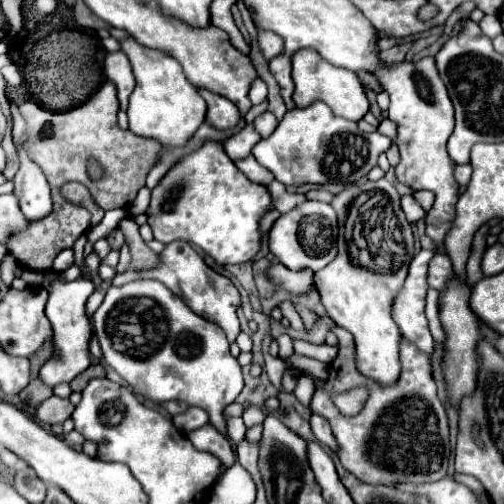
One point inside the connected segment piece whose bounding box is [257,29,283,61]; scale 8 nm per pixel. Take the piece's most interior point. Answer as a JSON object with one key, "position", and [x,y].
{"position":[267,41]}

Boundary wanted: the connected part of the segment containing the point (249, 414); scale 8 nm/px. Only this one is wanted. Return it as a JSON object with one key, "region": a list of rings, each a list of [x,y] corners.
{"region":[[[250,405],[243,412],[244,413],[241,417],[244,420],[246,428],[251,428],[256,424],[263,423],[266,417],[266,414],[262,413],[265,412],[265,410],[262,407],[256,405]]]}

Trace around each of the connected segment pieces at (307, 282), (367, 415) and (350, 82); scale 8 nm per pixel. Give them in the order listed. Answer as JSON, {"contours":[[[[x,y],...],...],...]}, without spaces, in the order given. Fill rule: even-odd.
{"contours":[[[[273,263],[267,273],[277,285],[285,287],[291,293],[305,293],[313,285],[311,271],[291,271],[291,269],[283,267],[281,263]]],[[[333,327],[331,331],[339,339],[339,355],[327,365],[329,377],[325,385],[315,391],[309,409],[317,415],[323,415],[331,423],[341,465],[357,479],[379,485],[439,481],[447,471],[451,447],[447,413],[437,397],[437,385],[431,377],[429,359],[407,339],[403,339],[401,377],[395,385],[381,387],[357,371],[353,359],[353,335],[343,327]],[[355,387],[367,387],[369,399],[355,417],[345,417],[337,411],[331,397]]],[[[311,48],[293,53],[291,65],[293,65],[293,81],[295,81],[293,101],[297,107],[309,107],[315,101],[323,101],[333,109],[335,115],[345,117],[349,121],[359,121],[369,111],[369,101],[367,101],[365,89],[361,87],[357,75],[353,71],[347,71],[347,69],[341,69],[341,67],[327,63]]]]}

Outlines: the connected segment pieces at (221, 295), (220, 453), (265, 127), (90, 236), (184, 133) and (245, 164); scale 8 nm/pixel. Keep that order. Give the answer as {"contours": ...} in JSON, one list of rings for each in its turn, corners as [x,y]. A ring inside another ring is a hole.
{"contours":[[[[173,241],[169,245],[165,245],[165,249],[159,253],[159,265],[157,267],[151,267],[151,269],[145,269],[145,271],[125,271],[125,273],[119,273],[115,275],[113,279],[113,285],[115,287],[121,287],[129,281],[135,281],[135,279],[157,279],[161,281],[163,285],[167,285],[175,295],[179,295],[181,299],[185,299],[185,303],[201,317],[217,323],[227,339],[233,343],[235,337],[239,335],[239,319],[237,319],[237,307],[241,305],[241,297],[239,297],[239,291],[237,287],[223,275],[219,275],[217,271],[213,271],[205,261],[203,257],[187,243],[187,241]]],[[[207,423],[207,425],[203,425],[203,427],[195,429],[195,431],[189,431],[187,437],[197,449],[217,455],[223,461],[225,467],[231,467],[237,461],[237,455],[233,451],[231,443],[211,423]]],[[[265,111],[263,115],[259,115],[259,117],[255,119],[255,129],[257,129],[257,133],[259,133],[261,137],[269,137],[269,135],[275,131],[275,127],[277,127],[277,119],[275,119],[275,115],[269,113],[269,111]]],[[[123,208],[106,211],[102,221],[87,232],[87,240],[95,243],[101,238],[106,238],[126,215],[127,212]]],[[[135,39],[121,41],[121,49],[125,49],[137,79],[137,85],[129,97],[129,109],[127,109],[129,129],[139,137],[155,139],[165,147],[187,145],[187,141],[195,135],[199,125],[205,121],[205,113],[207,113],[207,103],[199,95],[197,87],[187,81],[181,65],[173,57],[161,51],[143,47]]],[[[245,157],[245,159],[241,159],[241,161],[235,161],[235,165],[237,165],[239,171],[243,171],[243,173],[245,173],[251,181],[255,181],[255,183],[269,185],[269,183],[273,181],[271,171],[267,171],[265,167],[261,167],[253,157]]]]}

